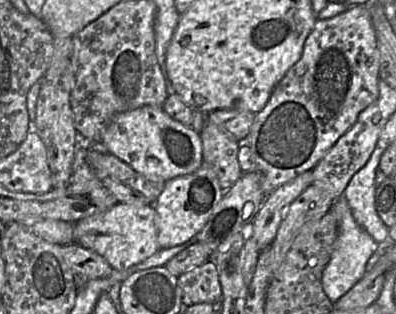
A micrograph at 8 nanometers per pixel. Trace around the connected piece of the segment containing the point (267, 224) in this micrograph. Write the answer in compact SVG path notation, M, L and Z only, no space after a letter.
M309 170L281 185L265 197L254 218L252 228L252 236L256 240L259 251L272 244L290 204L312 183L312 171Z

